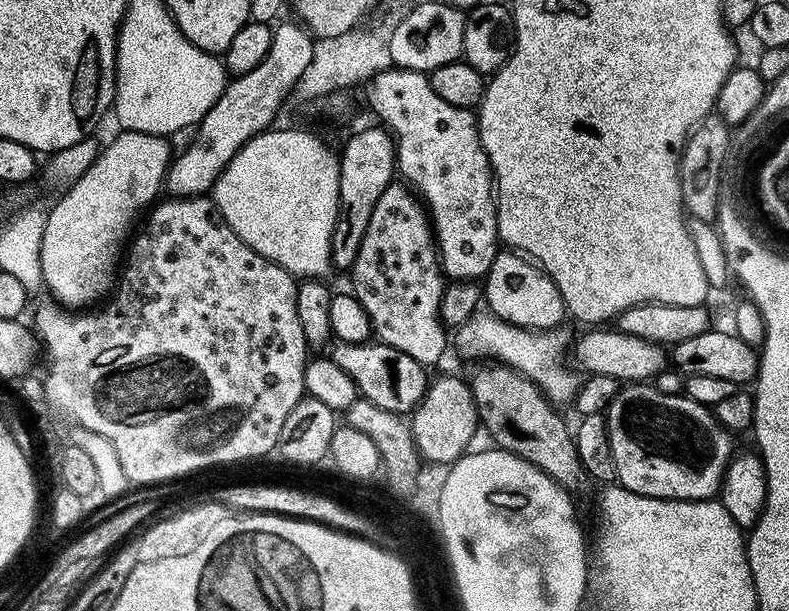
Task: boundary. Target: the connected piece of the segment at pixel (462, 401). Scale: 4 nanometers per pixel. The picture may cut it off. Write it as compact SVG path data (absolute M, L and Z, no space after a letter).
M440 376L428 385L428 392L422 398L410 416L410 427L413 442L421 457L427 463L448 463L453 465L461 456L465 455L473 447L472 439L476 436L476 428L481 427L480 415L476 412L476 400L472 396L472 390L467 379L459 380L456 376Z

